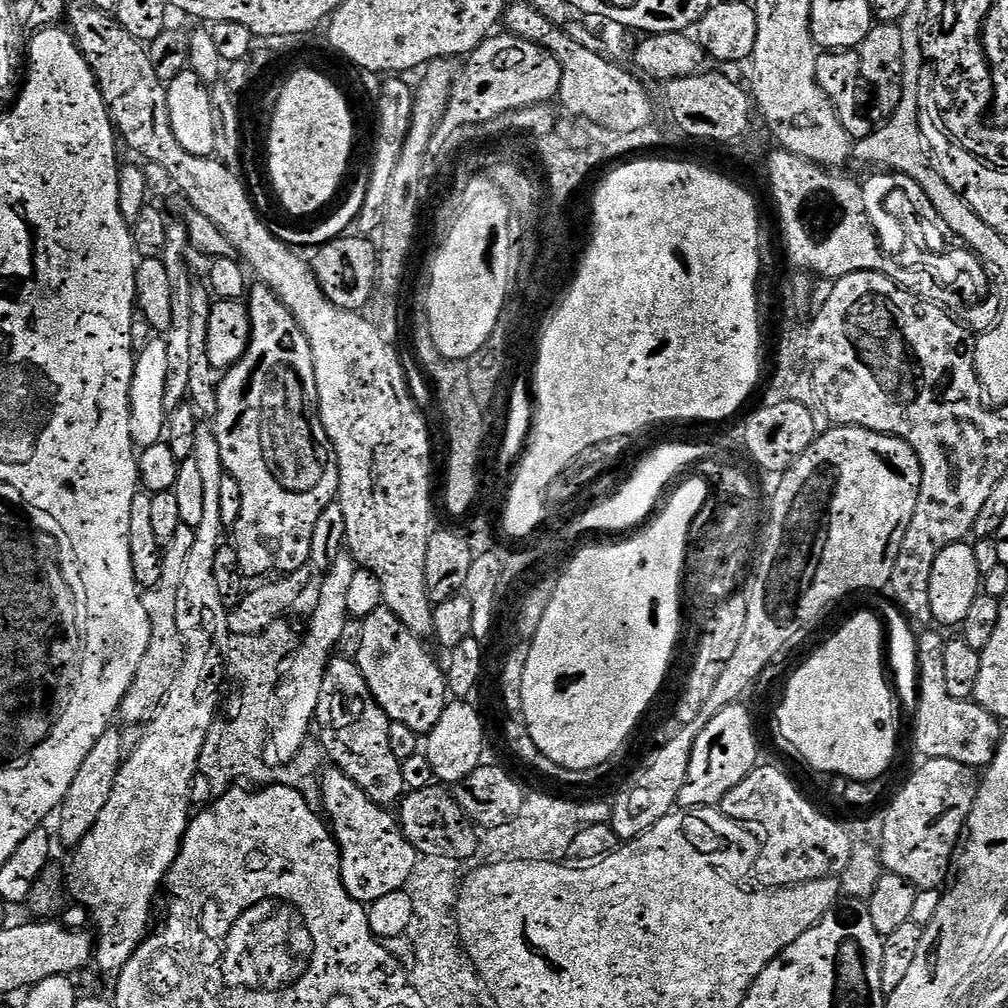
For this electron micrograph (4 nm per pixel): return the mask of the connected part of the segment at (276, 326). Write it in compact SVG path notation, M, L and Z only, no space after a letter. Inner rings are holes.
M256 286L251 289L247 297L248 313L252 319L252 341L248 343L246 354L238 363L232 365L223 373L220 387L215 390L216 414L214 417L214 431L216 441L220 447L220 461L224 464L224 471L232 476L240 484L243 500L243 515L238 525L239 531L244 531L244 548L242 547L243 559L248 559L248 564L256 572L274 572L270 574L289 574L306 567L308 561L313 559L312 547L316 544L316 527L325 519L324 511L339 497L340 494L340 459L336 448L332 444L330 434L322 422L320 413L320 394L318 392L318 378L316 377L316 362L312 353L312 343L306 338L302 326L294 318L292 311L273 294L272 289Z

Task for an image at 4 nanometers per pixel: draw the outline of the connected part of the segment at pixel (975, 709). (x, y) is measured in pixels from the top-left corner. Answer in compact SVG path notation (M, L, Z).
M940 664L940 680L932 684L940 692L919 692L919 702L914 712L916 728L914 744L926 760L950 760L962 762L969 768L986 768L992 763L1000 748L1004 730L1001 721L990 715L980 704L954 698L947 689L946 666Z

